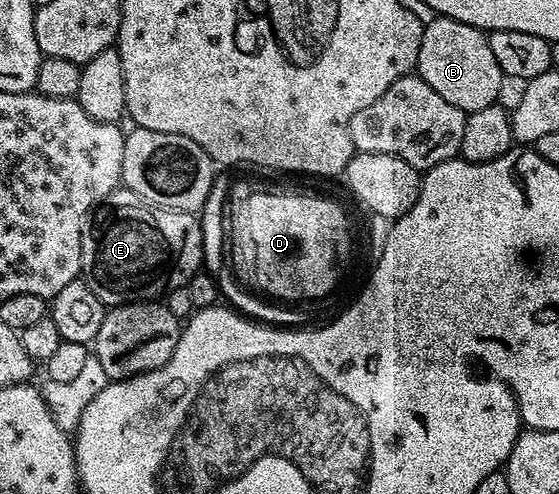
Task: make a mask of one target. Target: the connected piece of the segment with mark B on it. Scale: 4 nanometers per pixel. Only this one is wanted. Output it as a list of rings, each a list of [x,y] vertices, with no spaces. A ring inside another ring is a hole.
[[[442,16],[432,19],[423,27],[417,67],[419,77],[433,88],[433,92],[438,92],[443,99],[449,100],[449,104],[467,114],[496,105],[500,101],[499,93],[503,90],[505,75],[489,49],[487,34],[475,26],[461,24],[461,20]]]

